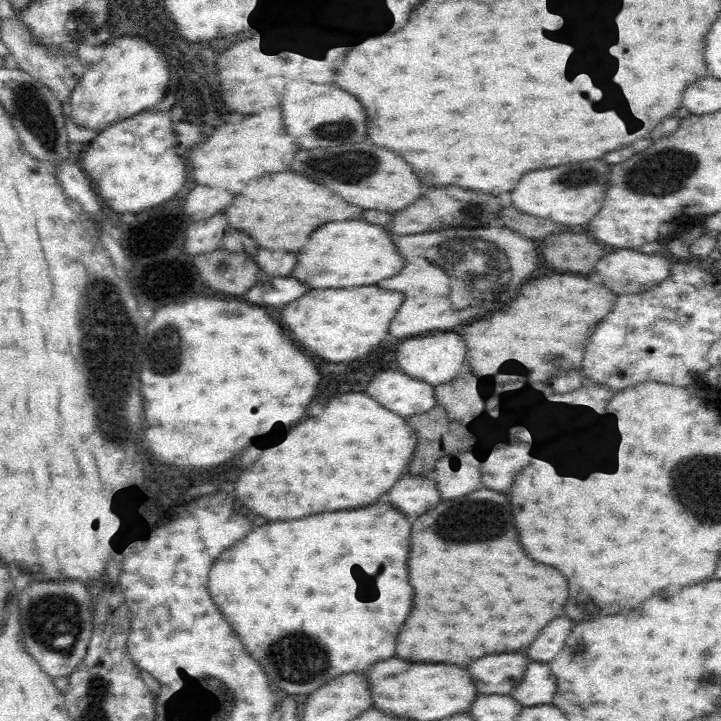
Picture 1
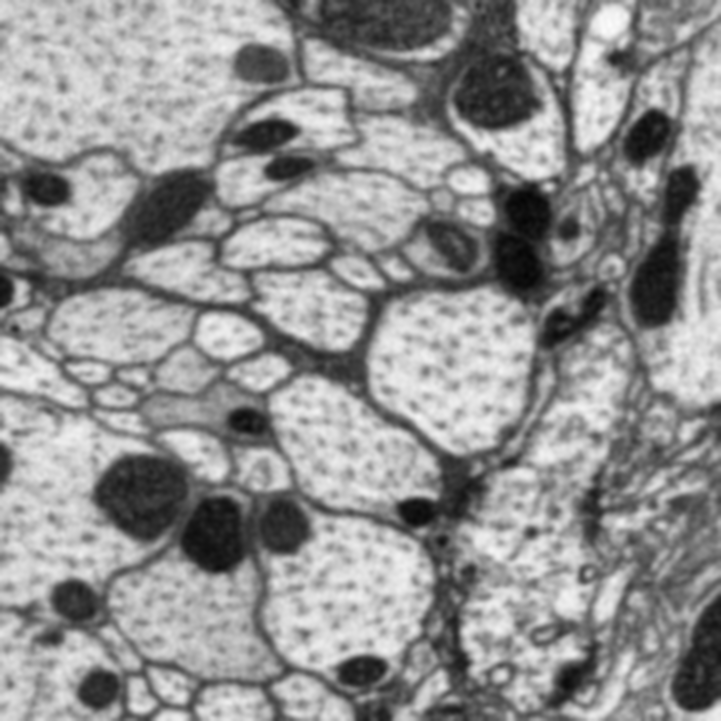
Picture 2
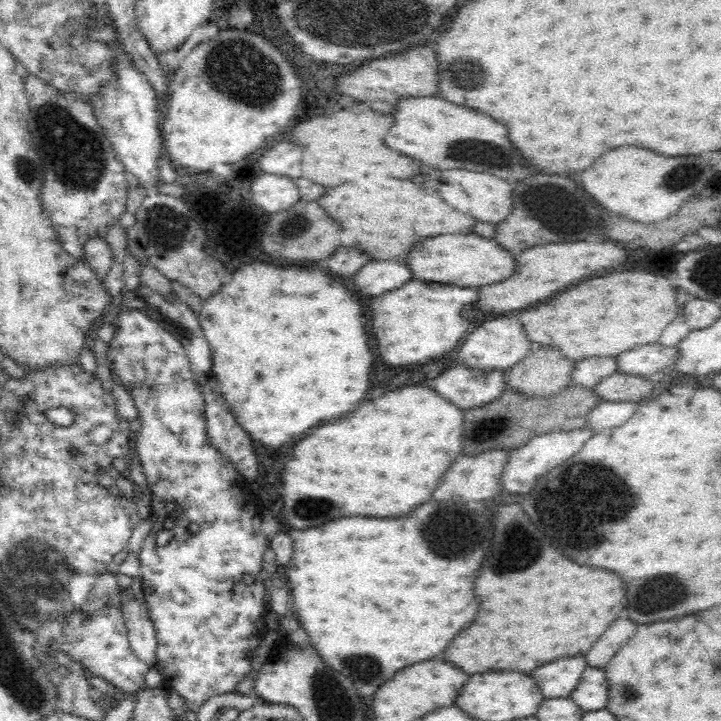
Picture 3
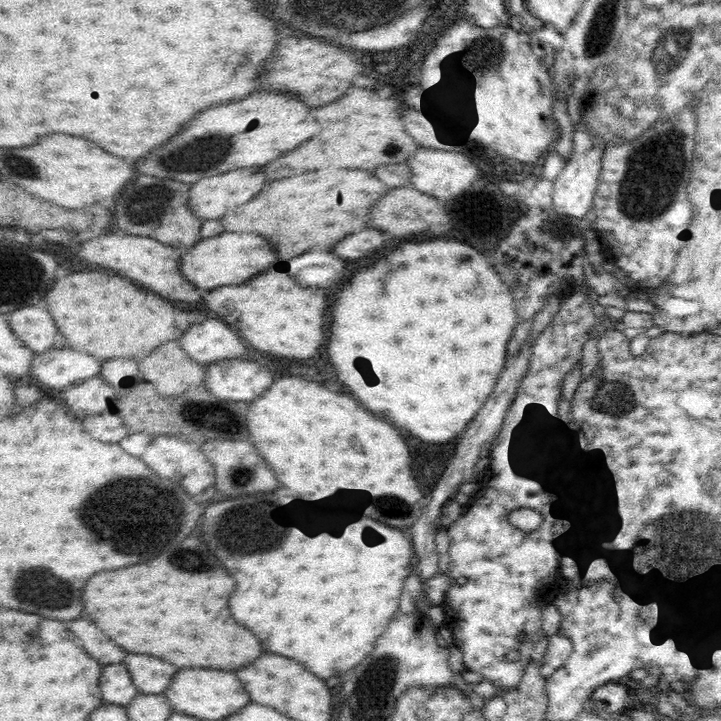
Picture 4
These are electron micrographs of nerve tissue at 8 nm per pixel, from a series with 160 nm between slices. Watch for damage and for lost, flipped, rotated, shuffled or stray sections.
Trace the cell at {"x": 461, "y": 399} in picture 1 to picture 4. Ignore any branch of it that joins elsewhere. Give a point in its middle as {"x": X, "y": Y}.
{"x": 169, "y": 370}

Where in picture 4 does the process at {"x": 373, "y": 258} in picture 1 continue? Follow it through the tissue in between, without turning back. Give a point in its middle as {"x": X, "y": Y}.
{"x": 230, "y": 259}

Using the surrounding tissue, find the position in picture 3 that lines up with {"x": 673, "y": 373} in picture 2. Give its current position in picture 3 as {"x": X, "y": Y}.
{"x": 65, "y": 360}

